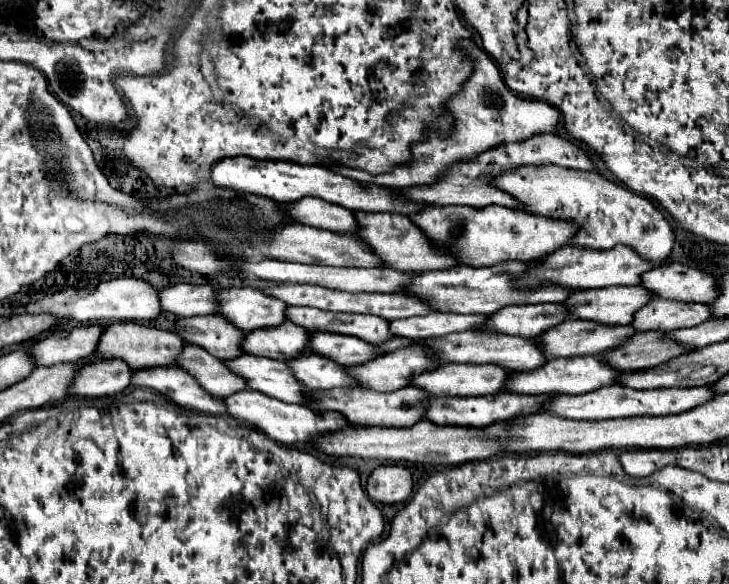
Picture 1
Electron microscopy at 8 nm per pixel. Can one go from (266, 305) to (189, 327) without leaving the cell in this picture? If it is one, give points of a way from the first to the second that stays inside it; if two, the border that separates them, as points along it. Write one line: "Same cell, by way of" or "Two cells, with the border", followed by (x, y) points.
Two cells, with the border (218, 315), (228, 318), (237, 328), (241, 328), (241, 330), (244, 330), (245, 334)

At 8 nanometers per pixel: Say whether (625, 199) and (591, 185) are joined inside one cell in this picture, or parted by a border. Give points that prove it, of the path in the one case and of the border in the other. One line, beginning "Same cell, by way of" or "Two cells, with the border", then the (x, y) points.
Same cell, by way of (608, 191)

